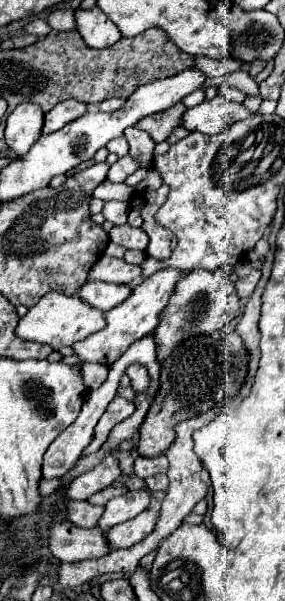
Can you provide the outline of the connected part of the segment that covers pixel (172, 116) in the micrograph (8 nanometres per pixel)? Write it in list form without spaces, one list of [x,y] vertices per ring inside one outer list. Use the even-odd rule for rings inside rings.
[[[180,102],[180,104],[174,104],[168,110],[162,110],[158,114],[142,118],[136,126],[140,130],[146,130],[154,138],[154,142],[162,142],[162,140],[166,140],[170,136],[170,132],[174,128],[180,126],[180,118],[182,118],[184,110],[186,110],[186,106]]]

